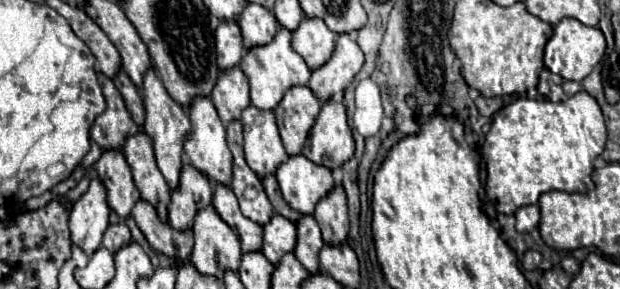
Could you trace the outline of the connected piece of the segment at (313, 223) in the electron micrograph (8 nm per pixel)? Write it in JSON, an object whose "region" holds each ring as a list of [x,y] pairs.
{"region":[[[303,216],[297,222],[297,244],[293,254],[311,272],[319,272],[319,250],[323,248],[323,238],[315,216]]]}

